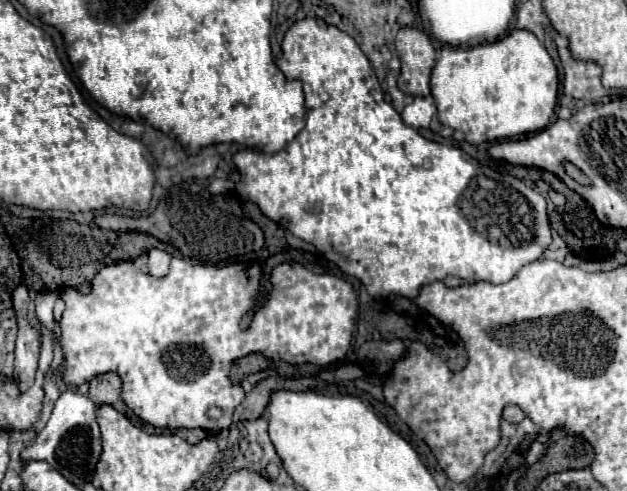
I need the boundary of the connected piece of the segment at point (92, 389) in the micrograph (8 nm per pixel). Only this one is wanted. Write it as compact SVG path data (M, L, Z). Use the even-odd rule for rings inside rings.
M105 372L95 376L89 382L89 398L97 404L109 404L119 412L125 412L127 406L121 400L121 378L115 372Z

